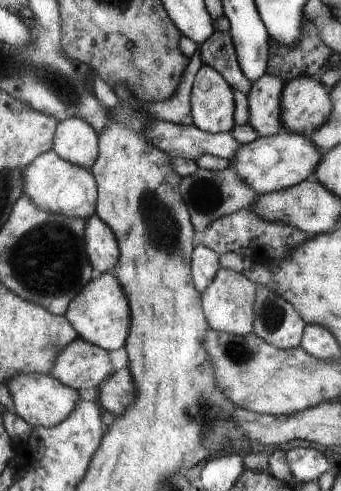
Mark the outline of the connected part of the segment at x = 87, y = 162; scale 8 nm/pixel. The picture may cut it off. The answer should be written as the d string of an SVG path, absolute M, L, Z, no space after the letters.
M72 117L58 123L53 138L54 152L72 164L91 169L100 154L100 134L82 118Z

